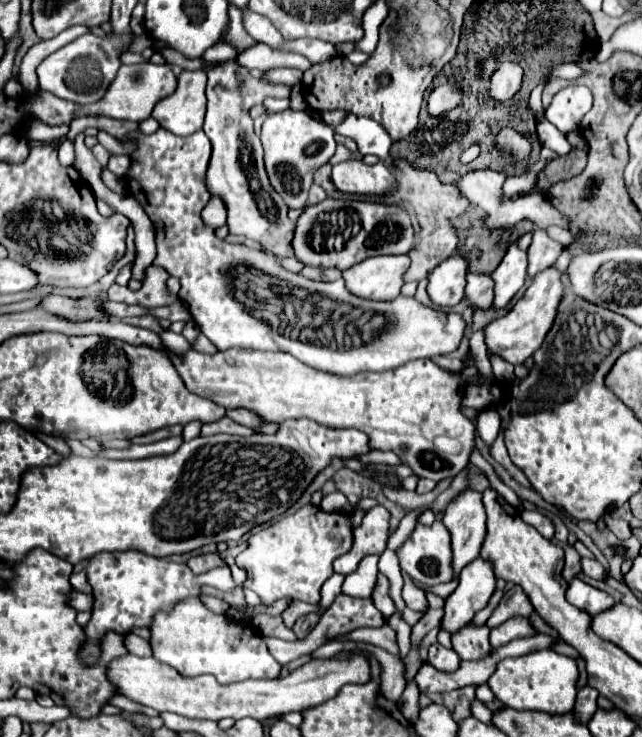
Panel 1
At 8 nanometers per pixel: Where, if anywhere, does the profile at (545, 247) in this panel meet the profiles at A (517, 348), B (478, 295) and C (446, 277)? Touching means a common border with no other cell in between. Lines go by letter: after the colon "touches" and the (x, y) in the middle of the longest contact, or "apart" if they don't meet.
A: touches (542, 271)
B: apart
C: apart

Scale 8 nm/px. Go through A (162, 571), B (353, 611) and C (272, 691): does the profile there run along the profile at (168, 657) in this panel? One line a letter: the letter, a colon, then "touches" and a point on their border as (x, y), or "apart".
A: touches (173, 608)
B: touches (270, 652)
C: touches (210, 674)

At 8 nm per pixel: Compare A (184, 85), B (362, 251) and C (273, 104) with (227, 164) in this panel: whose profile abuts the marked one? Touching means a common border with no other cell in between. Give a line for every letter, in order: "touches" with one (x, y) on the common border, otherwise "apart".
A: touches (205, 99)
B: touches (291, 240)
C: touches (275, 97)

